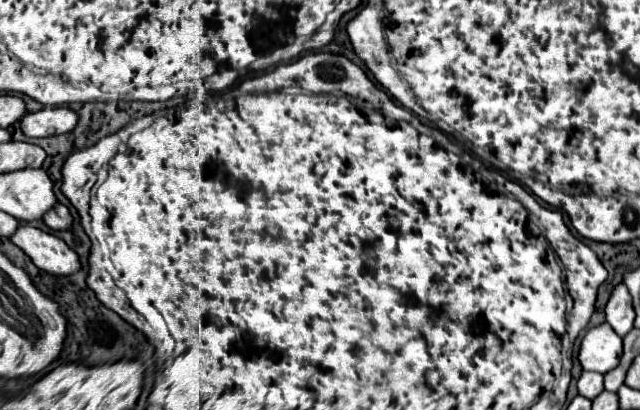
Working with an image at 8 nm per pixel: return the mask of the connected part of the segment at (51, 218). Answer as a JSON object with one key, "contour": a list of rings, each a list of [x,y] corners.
{"contour":[[[56,203],[50,211],[46,211],[46,213],[44,213],[42,221],[44,221],[44,225],[46,225],[46,227],[50,227],[50,229],[54,229],[54,231],[60,231],[60,229],[70,227],[72,217],[70,217],[70,211],[68,211],[64,205]]]}

